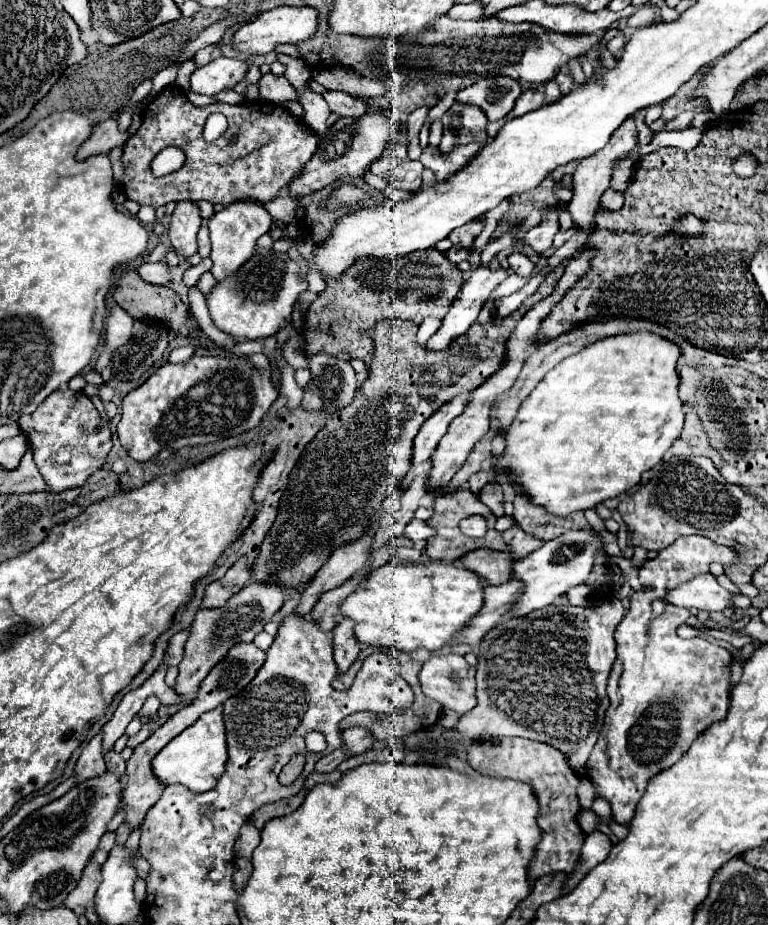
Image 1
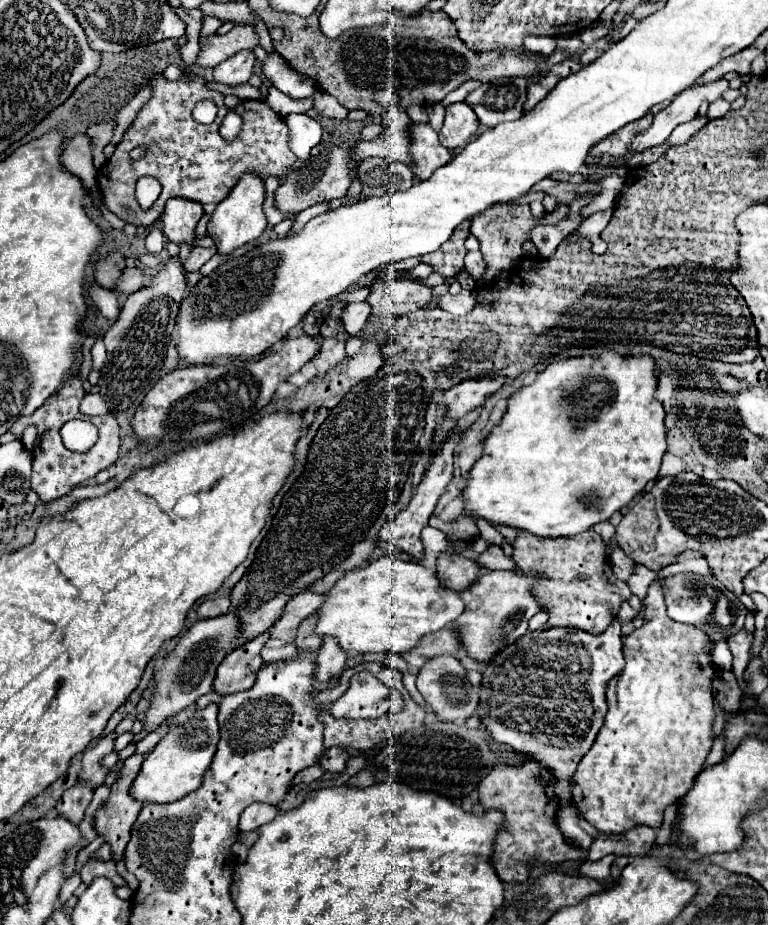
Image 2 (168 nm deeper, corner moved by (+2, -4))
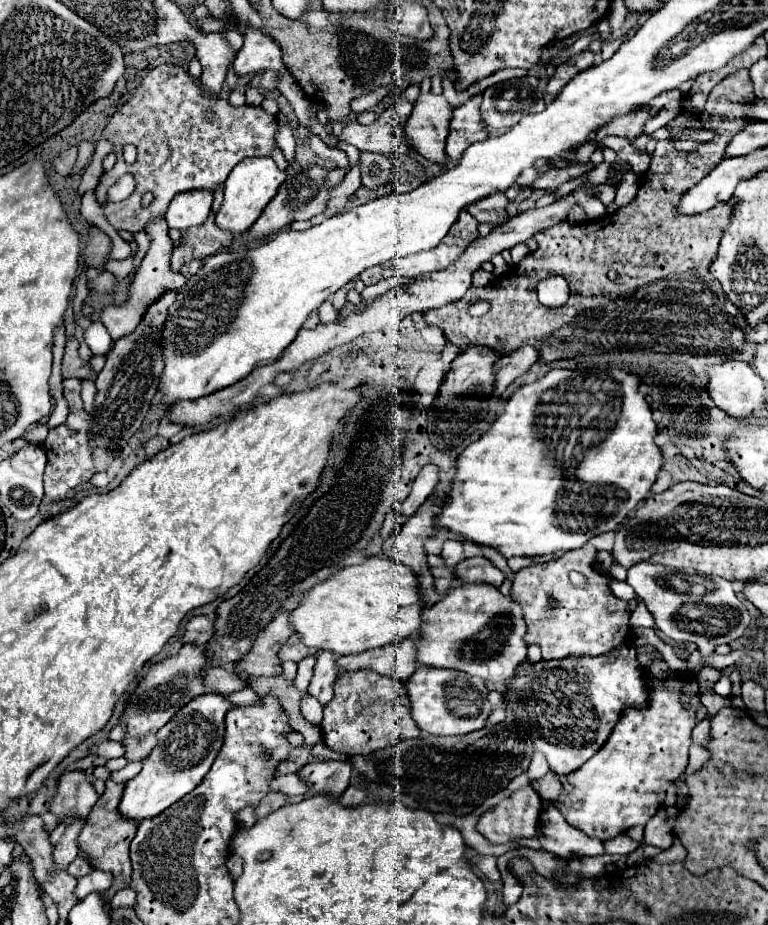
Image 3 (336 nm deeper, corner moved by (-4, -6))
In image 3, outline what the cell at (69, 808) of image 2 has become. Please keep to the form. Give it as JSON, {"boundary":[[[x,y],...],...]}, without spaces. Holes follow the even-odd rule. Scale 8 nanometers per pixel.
{"boundary":[[[68,818],[60,826],[56,826],[48,840],[54,848],[52,860],[56,870],[66,870],[68,864],[78,856],[78,846],[76,846],[76,836],[82,830],[84,822],[80,818]]]}

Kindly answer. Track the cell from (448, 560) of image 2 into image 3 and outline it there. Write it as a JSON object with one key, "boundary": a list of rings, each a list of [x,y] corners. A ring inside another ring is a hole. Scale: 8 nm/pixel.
{"boundary":[[[428,556],[428,566],[430,566],[430,572],[434,576],[434,588],[440,594],[446,594],[452,588],[452,584],[456,584],[452,570],[442,564],[440,556]]]}

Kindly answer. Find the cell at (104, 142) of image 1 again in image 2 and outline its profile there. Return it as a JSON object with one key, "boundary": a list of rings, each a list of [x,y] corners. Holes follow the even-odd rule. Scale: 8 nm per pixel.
{"boundary":[[[88,134],[74,136],[64,148],[62,162],[68,172],[82,178],[90,190],[96,190],[96,168],[92,164],[92,148],[94,144]]]}

